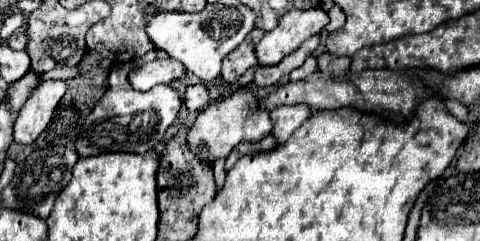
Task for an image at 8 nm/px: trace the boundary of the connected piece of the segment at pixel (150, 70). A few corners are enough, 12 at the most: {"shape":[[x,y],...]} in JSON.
{"shape":[[173,58],[131,68],[127,80],[145,92],[171,84],[185,66]]}

